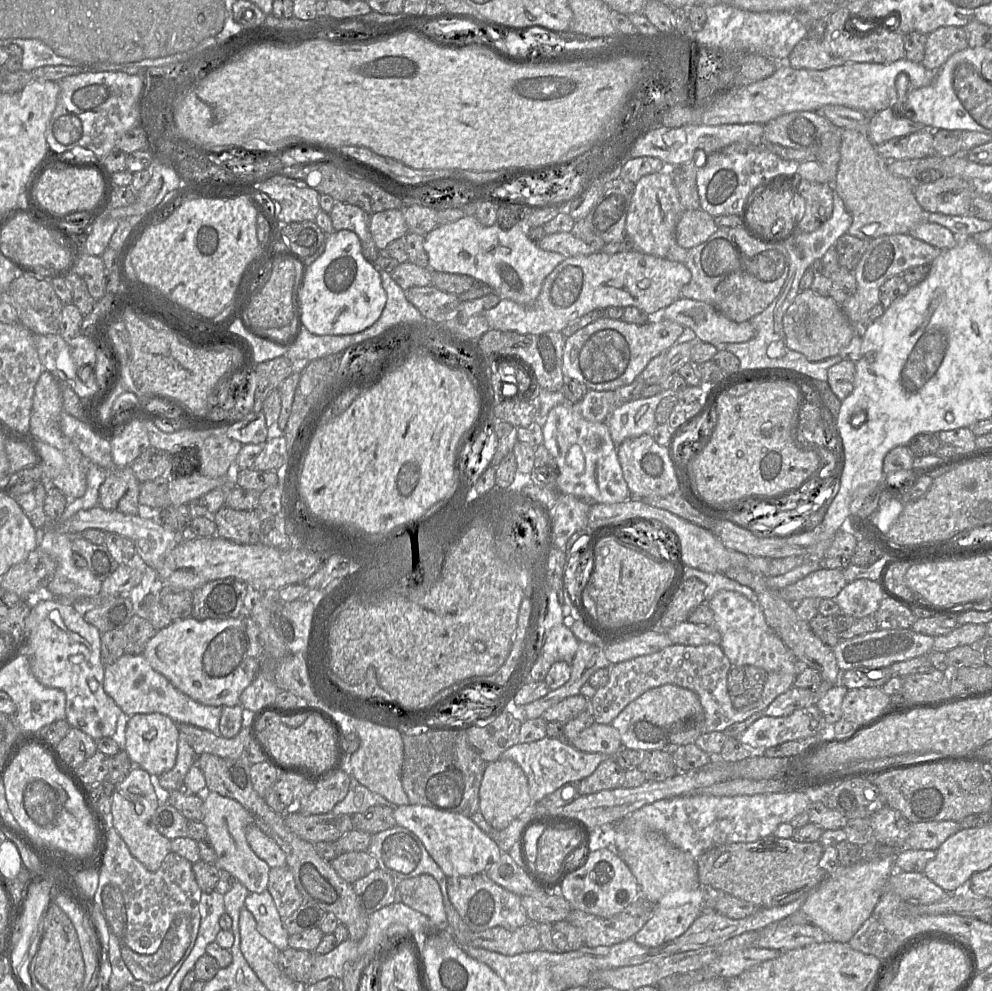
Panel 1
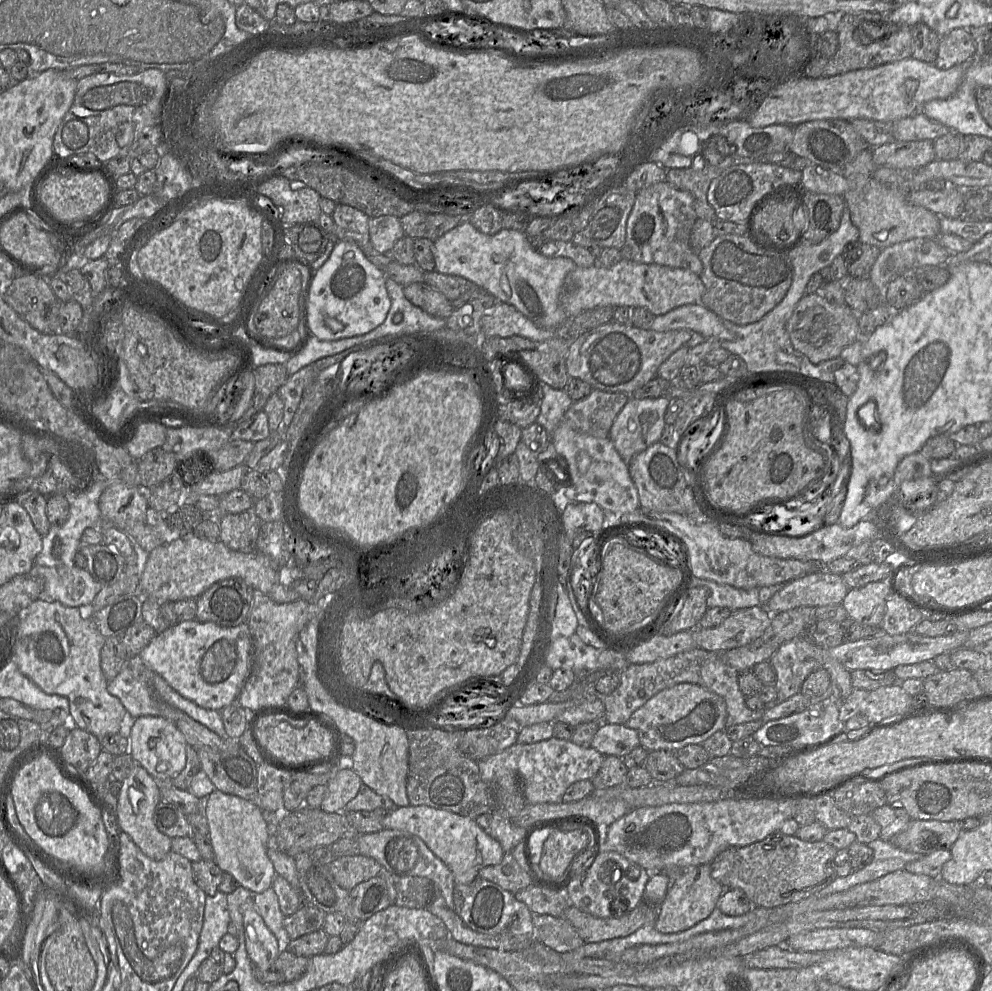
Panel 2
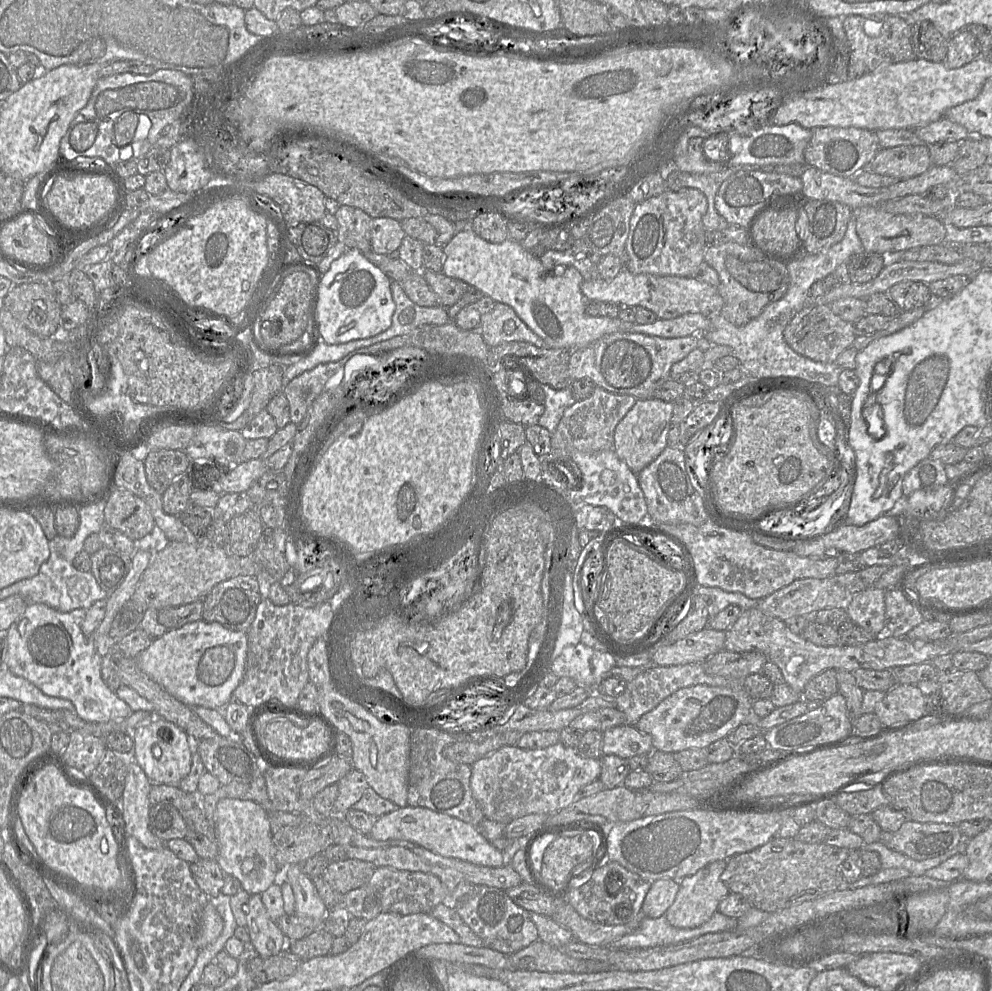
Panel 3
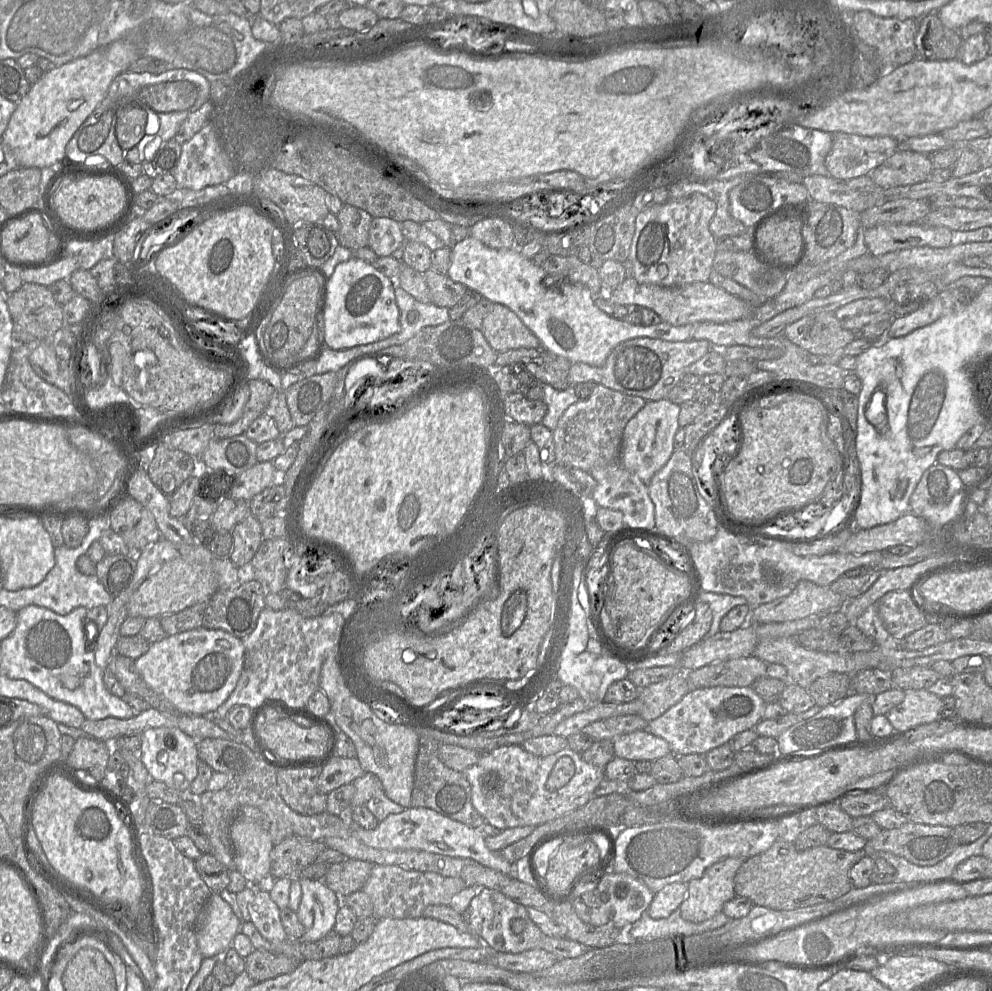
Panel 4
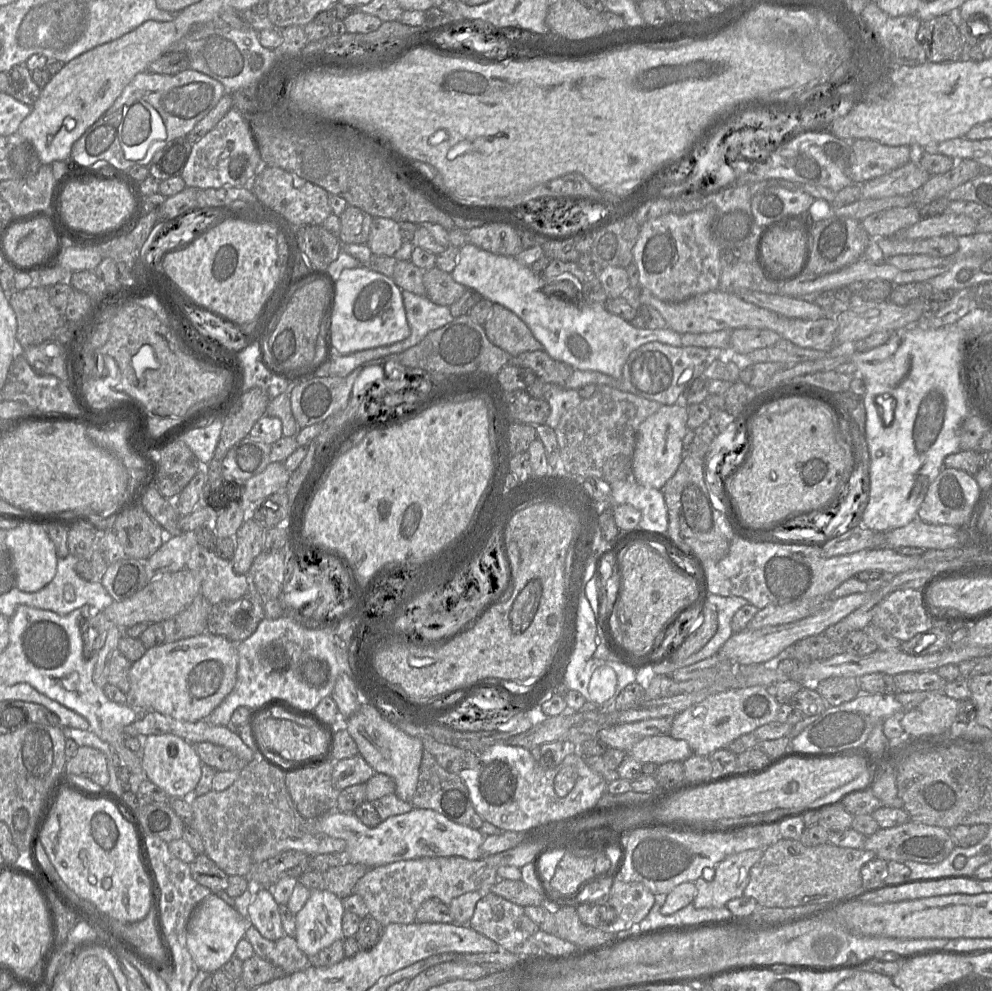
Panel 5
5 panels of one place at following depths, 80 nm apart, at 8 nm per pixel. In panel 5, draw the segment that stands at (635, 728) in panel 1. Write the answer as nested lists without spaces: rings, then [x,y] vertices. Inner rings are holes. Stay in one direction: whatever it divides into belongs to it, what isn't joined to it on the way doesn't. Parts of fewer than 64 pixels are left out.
[[[763,686],[733,689],[708,696],[672,718],[669,735],[685,740],[693,754],[709,757],[713,752],[727,748],[738,737],[754,732],[760,726],[777,721],[780,703]]]

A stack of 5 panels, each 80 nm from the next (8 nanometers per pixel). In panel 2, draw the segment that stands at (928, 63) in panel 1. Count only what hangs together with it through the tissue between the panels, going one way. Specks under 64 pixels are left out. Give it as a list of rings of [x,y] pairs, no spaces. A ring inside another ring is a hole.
[[[956,28],[942,36],[934,65],[941,69],[950,69],[963,62],[971,62],[976,52],[976,44],[965,28]]]

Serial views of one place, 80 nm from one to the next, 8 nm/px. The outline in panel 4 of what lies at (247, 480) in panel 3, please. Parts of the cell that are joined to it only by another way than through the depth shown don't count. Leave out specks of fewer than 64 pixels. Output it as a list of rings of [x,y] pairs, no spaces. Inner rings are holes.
[[[263,461],[233,478],[230,497],[249,502],[256,494],[278,482],[279,474],[272,461]]]

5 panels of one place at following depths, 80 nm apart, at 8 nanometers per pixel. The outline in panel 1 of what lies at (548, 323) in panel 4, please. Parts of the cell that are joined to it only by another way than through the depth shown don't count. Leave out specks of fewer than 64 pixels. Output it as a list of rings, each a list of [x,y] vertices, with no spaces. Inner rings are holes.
[[[466,216],[461,219],[459,219],[456,222],[445,224],[443,226],[439,226],[429,232],[427,235],[425,235],[424,239],[424,250],[427,253],[428,256],[428,267],[431,271],[438,271],[438,272],[445,272],[445,273],[454,273],[454,274],[461,274],[461,275],[467,275],[472,278],[474,278],[477,281],[484,282],[487,284],[491,289],[493,290],[493,293],[495,293],[500,299],[508,299],[511,301],[514,301],[517,304],[520,304],[522,306],[526,305],[532,305],[536,299],[538,298],[543,283],[546,279],[546,277],[561,263],[563,262],[566,257],[564,257],[561,254],[555,253],[555,252],[549,252],[540,249],[536,243],[532,242],[528,236],[527,236],[527,228],[525,225],[514,225],[509,230],[502,230],[497,224],[494,224],[490,227],[485,227],[481,225],[478,220],[475,218],[475,216]],[[683,297],[675,300],[661,314],[652,317],[689,327],[698,341],[713,345],[747,342],[755,335],[749,321],[735,322],[706,302]]]

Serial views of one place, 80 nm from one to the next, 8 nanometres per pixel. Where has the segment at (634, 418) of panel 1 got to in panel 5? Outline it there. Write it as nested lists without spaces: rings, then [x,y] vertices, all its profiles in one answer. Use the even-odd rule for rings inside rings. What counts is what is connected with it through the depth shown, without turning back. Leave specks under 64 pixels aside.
[[[682,401],[673,405],[662,405],[640,424],[632,459],[632,471],[639,484],[662,489],[675,474],[684,457],[683,439],[687,431],[687,406]]]

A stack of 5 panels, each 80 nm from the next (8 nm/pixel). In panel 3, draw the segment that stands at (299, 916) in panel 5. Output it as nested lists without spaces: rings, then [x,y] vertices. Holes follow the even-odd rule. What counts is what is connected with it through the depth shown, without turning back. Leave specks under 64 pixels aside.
[[[291,864],[279,869],[273,884],[281,885],[281,881],[288,882],[292,887],[295,896],[295,914],[322,921],[323,926],[329,910],[320,898],[311,878],[302,872],[300,864]]]

